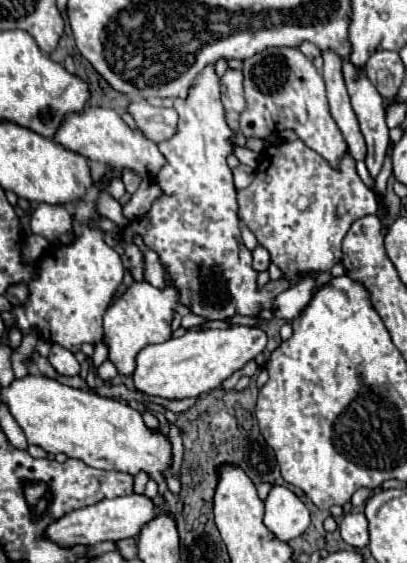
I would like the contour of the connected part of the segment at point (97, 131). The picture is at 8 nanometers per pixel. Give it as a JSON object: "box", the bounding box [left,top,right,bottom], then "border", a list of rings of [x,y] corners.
{"box":[54,106,166,180],"border":[[[88,106],[84,110],[84,114],[66,116],[66,120],[60,126],[60,130],[56,132],[54,140],[58,144],[62,144],[64,148],[86,156],[88,160],[112,166],[116,170],[134,170],[144,180],[154,178],[160,172],[160,168],[166,164],[164,156],[158,150],[158,144],[144,138],[144,134],[138,128],[130,130],[130,126],[112,108],[92,108],[92,106]]]}

